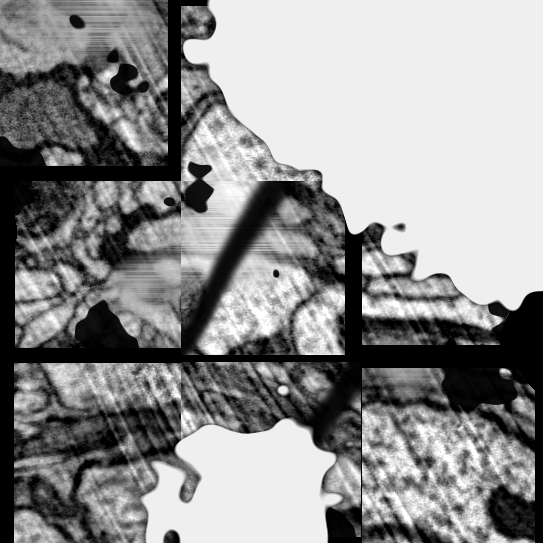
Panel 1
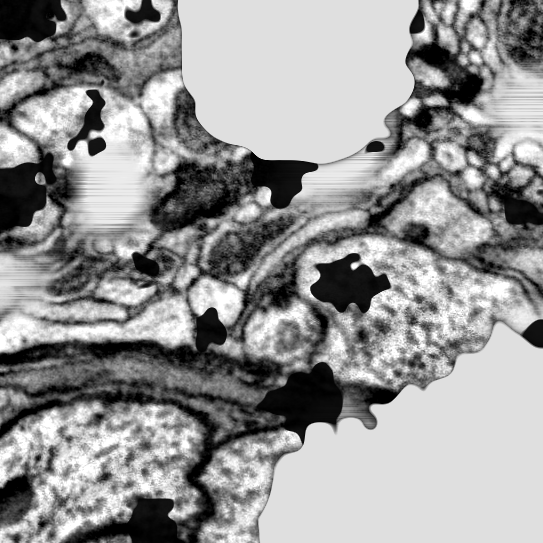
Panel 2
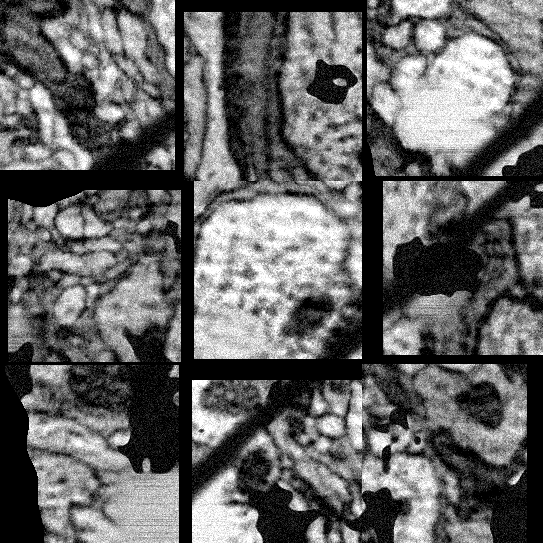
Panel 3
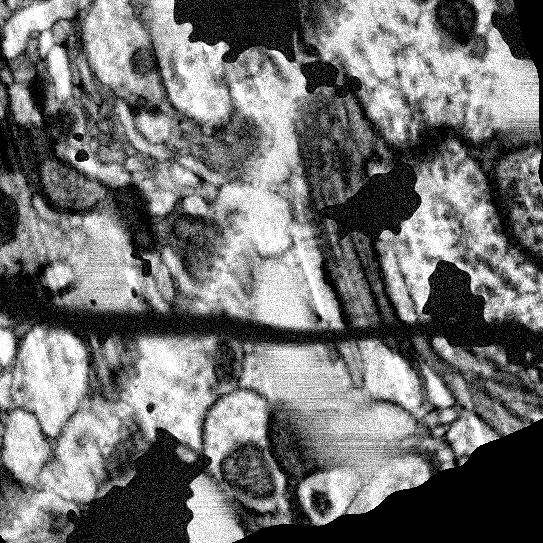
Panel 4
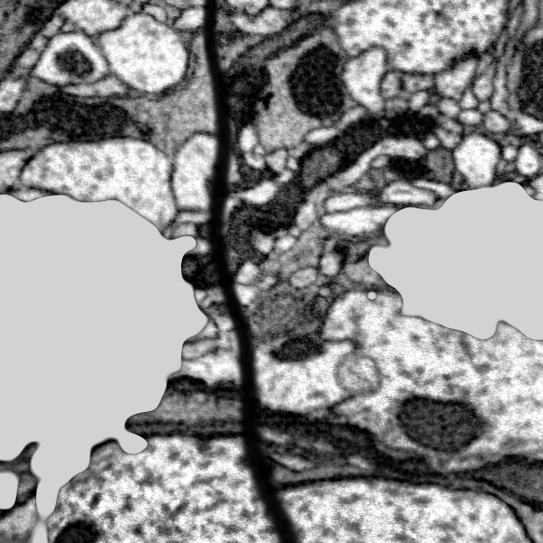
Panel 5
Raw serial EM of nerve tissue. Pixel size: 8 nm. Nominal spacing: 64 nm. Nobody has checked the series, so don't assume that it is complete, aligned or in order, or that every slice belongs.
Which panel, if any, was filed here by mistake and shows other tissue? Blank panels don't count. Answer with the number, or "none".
none

